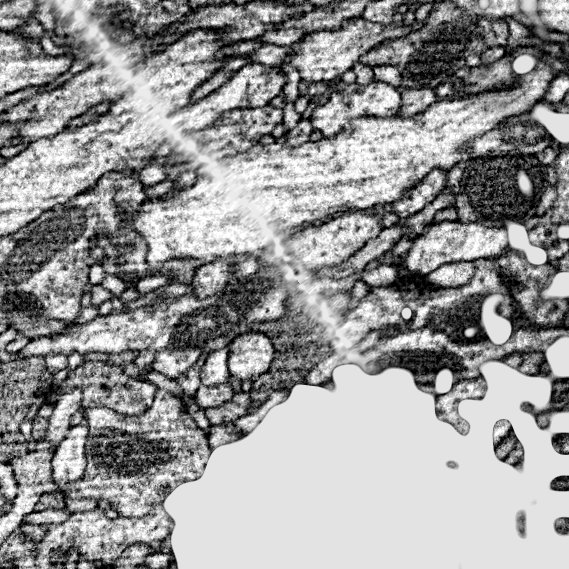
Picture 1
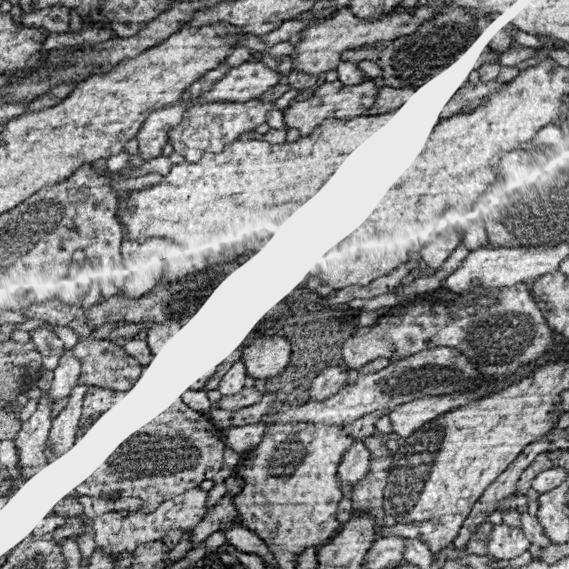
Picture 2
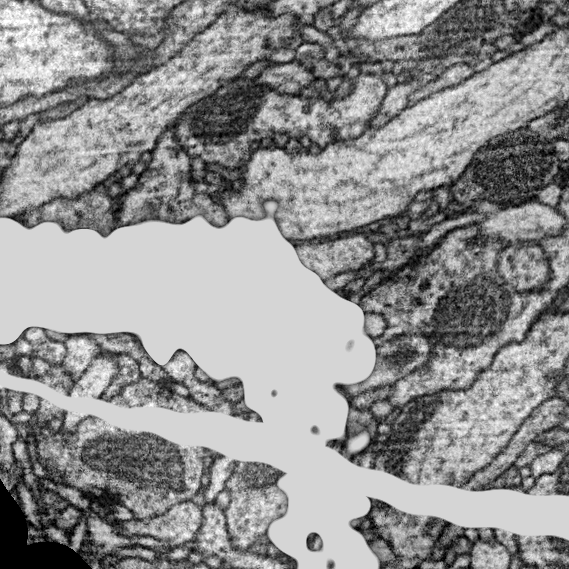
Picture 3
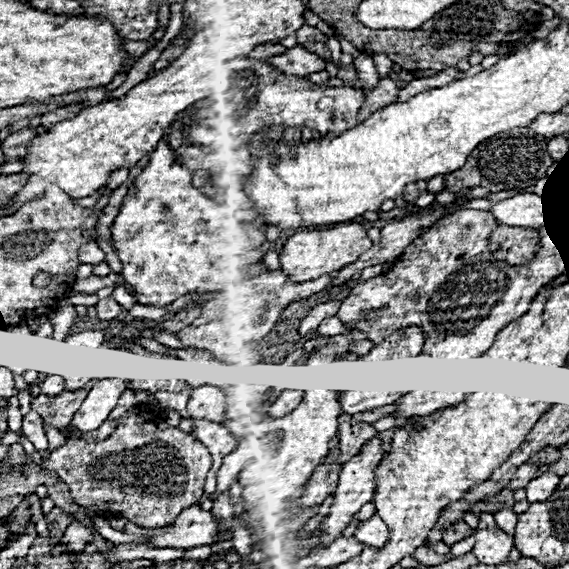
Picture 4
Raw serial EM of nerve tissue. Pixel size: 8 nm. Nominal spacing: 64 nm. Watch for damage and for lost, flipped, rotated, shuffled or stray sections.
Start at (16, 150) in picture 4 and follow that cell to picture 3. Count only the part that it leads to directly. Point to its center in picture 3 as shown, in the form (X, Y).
(4, 150)

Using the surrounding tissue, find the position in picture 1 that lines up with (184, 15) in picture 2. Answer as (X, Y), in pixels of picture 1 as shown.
(199, 17)

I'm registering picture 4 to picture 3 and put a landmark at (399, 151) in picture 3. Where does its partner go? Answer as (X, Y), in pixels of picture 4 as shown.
(397, 139)

